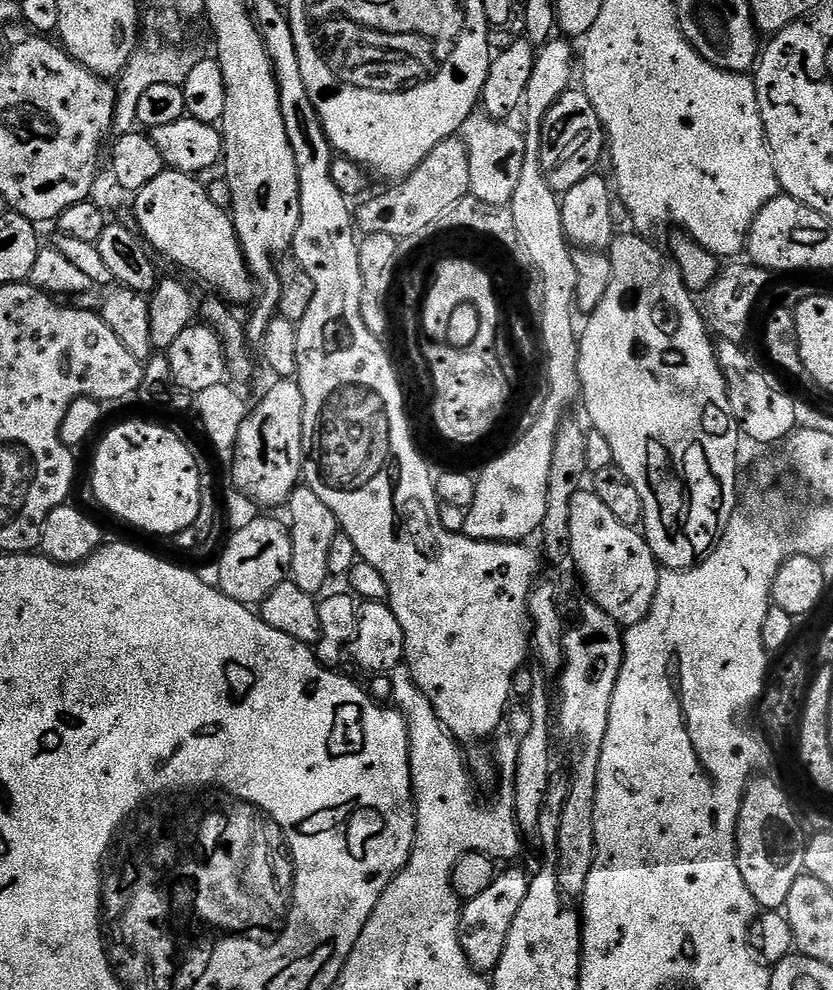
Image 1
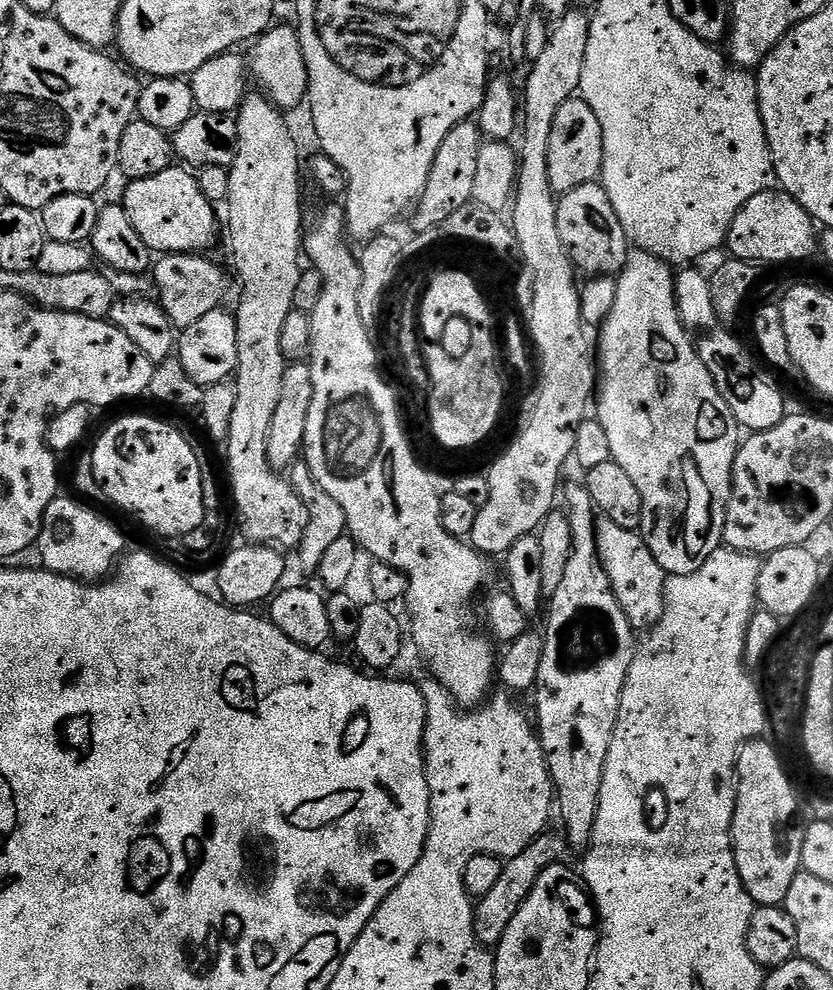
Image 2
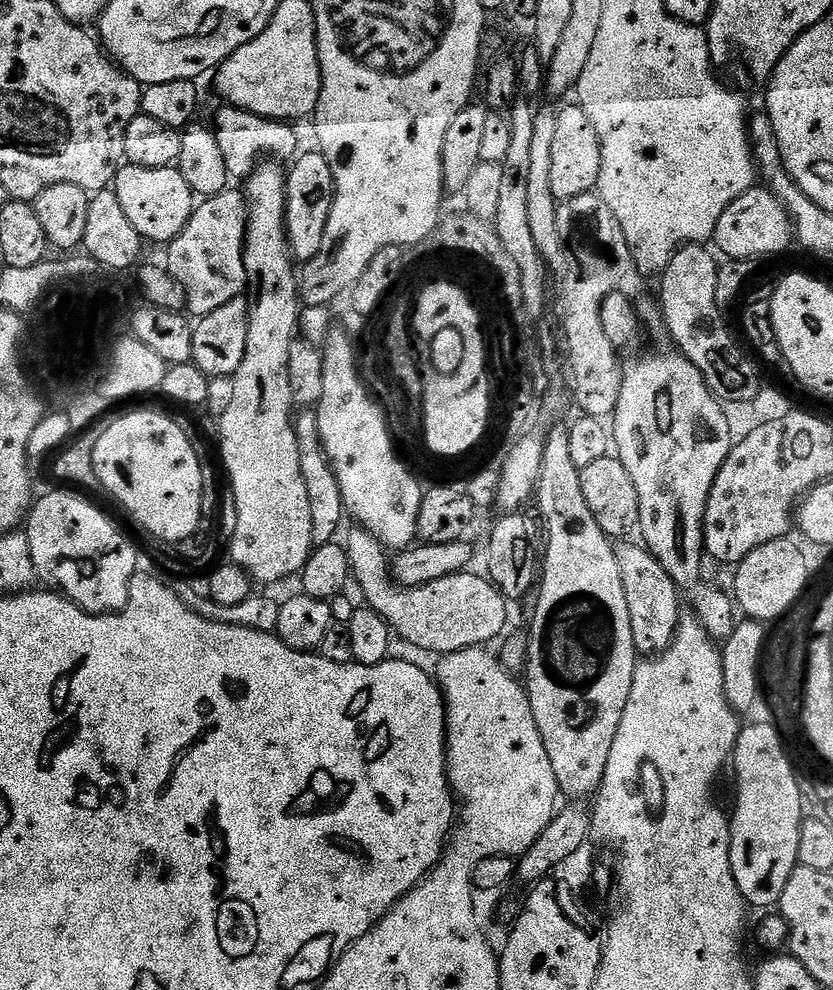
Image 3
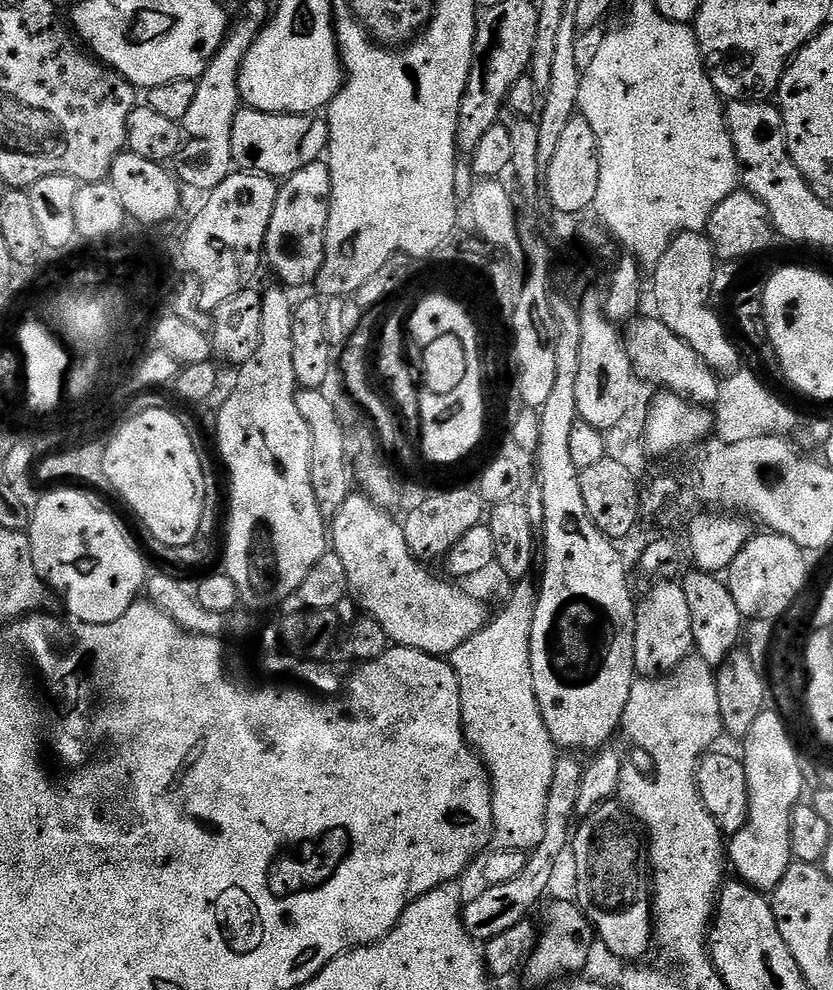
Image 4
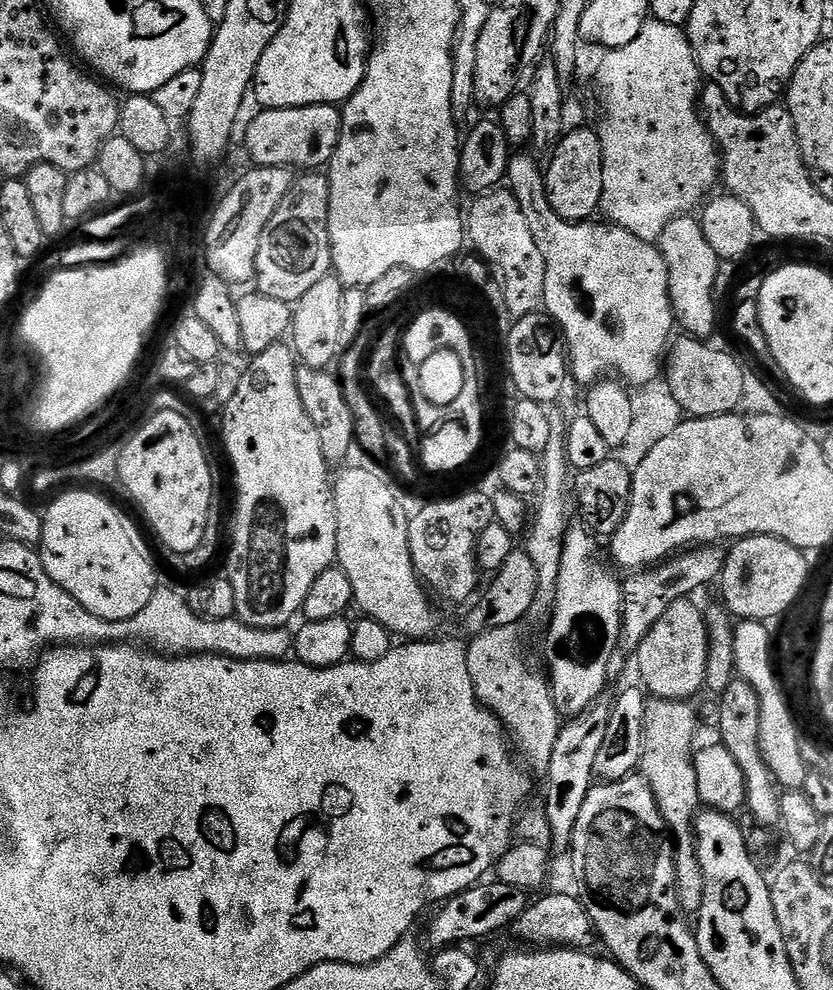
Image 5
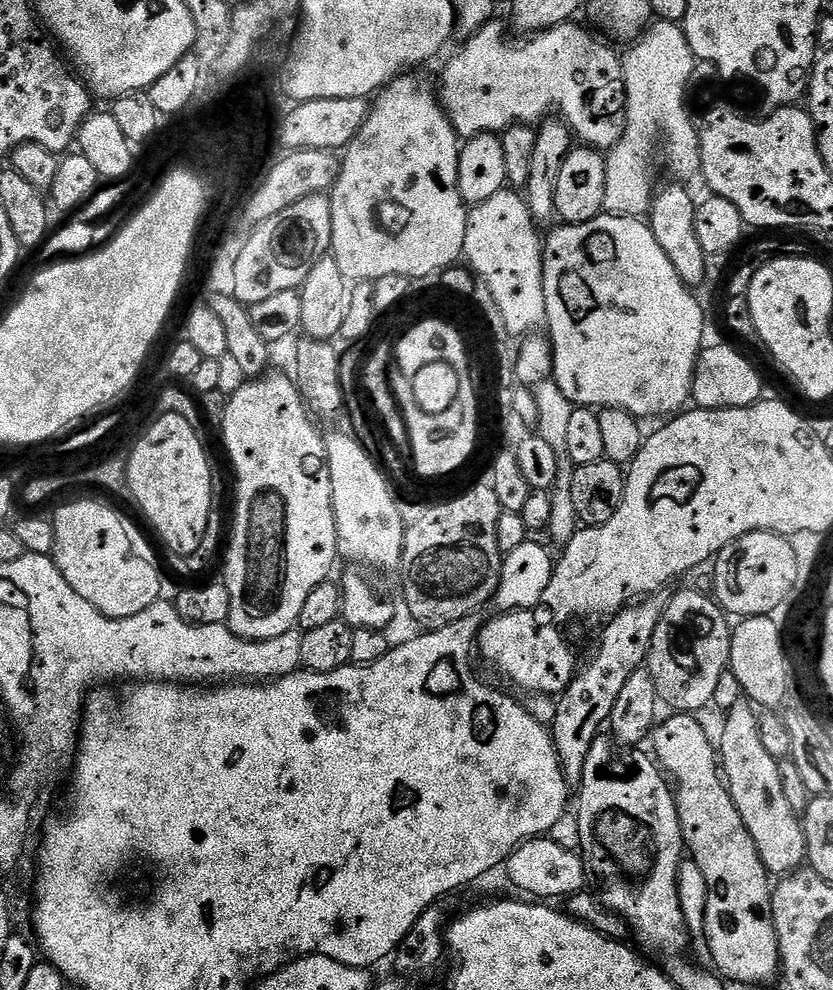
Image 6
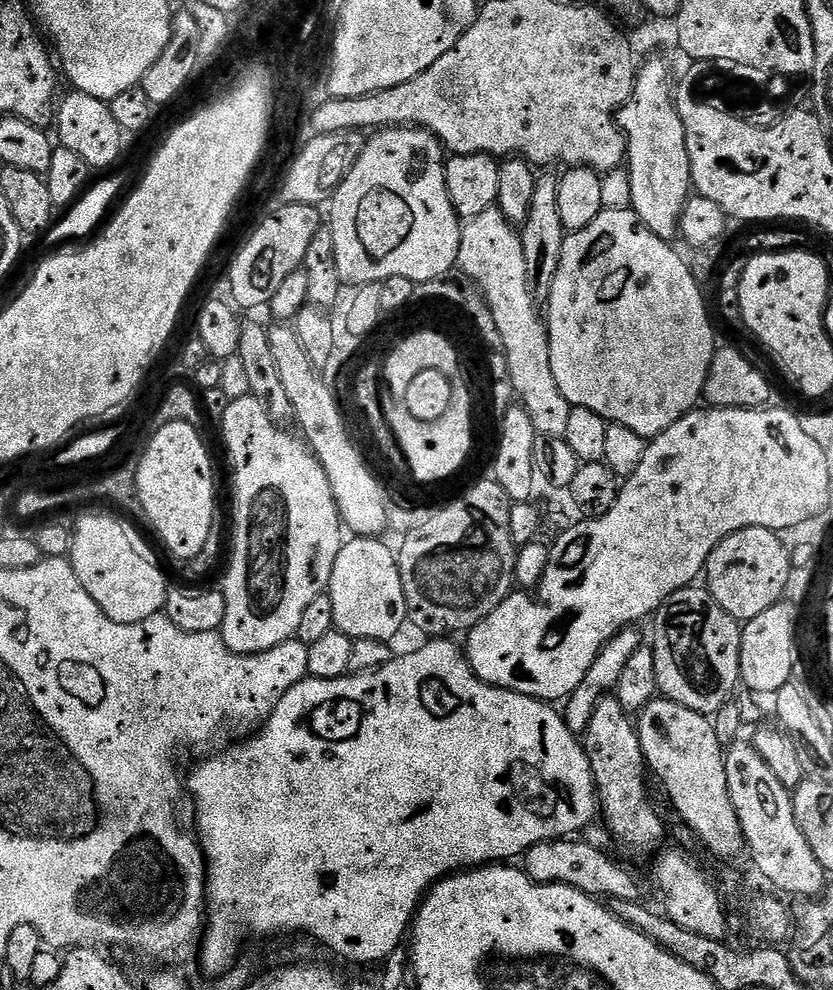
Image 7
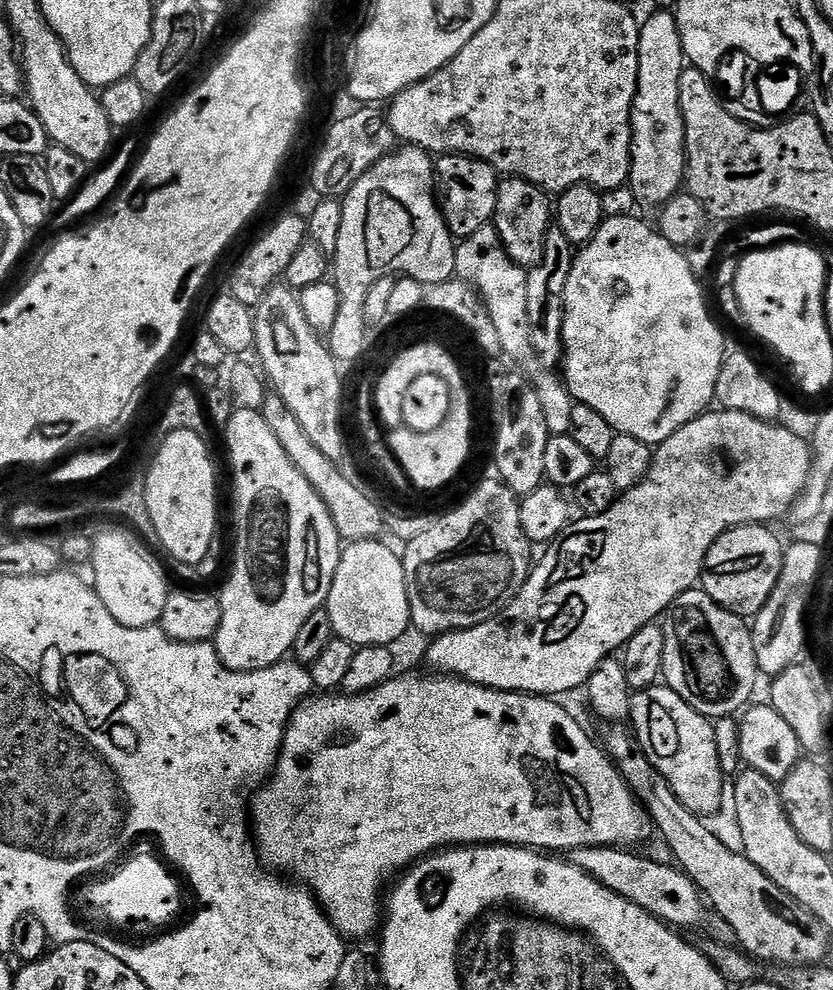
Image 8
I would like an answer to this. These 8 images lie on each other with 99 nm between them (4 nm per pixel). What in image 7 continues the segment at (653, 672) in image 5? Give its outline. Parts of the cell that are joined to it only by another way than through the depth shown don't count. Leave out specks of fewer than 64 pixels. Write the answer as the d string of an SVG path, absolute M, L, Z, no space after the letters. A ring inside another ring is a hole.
M689 586L678 590L674 594L670 594L670 598L662 605L660 611L655 613L654 621L656 620L656 633L652 636L650 647L654 654L654 670L658 674L658 692L663 699L673 700L682 706L686 706L695 712L702 712L705 714L714 714L722 707L723 704L729 703L733 699L732 696L736 692L736 687L741 687L742 681L740 679L740 655L742 654L742 624L741 621L736 620L730 614L726 614L726 610L722 610L722 606L718 606L716 599L708 592L707 587Z

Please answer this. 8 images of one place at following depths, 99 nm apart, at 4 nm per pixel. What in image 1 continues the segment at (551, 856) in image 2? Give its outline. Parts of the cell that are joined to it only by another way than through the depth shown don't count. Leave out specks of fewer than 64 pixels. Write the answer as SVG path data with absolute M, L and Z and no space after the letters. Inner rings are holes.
M516 866L505 867L508 868L505 872L504 869L497 871L489 888L460 909L460 945L472 969L481 974L496 971L502 950L506 950L506 934L510 934L510 926L514 926L514 914L518 914L522 901L526 899L529 873L512 867Z

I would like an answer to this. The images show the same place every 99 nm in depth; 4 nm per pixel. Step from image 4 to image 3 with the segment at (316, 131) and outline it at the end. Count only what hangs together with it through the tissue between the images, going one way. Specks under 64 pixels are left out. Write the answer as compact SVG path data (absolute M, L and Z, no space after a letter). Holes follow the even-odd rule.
M220 106L216 112L216 126L214 133L218 146L221 147L225 161L228 163L228 175L233 181L247 181L261 163L262 158L275 158L284 162L295 157L298 152L296 148L296 132L291 123L282 120L265 120L262 116L256 116L241 108L231 106ZM277 156L277 157L276 157ZM288 156L288 157L287 157Z

